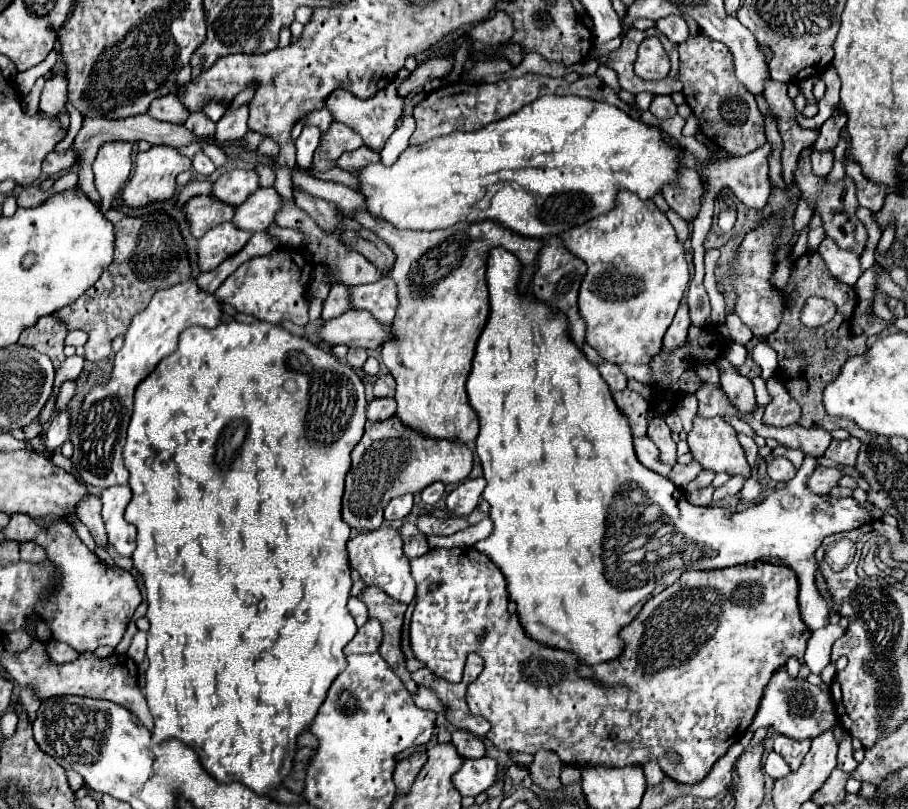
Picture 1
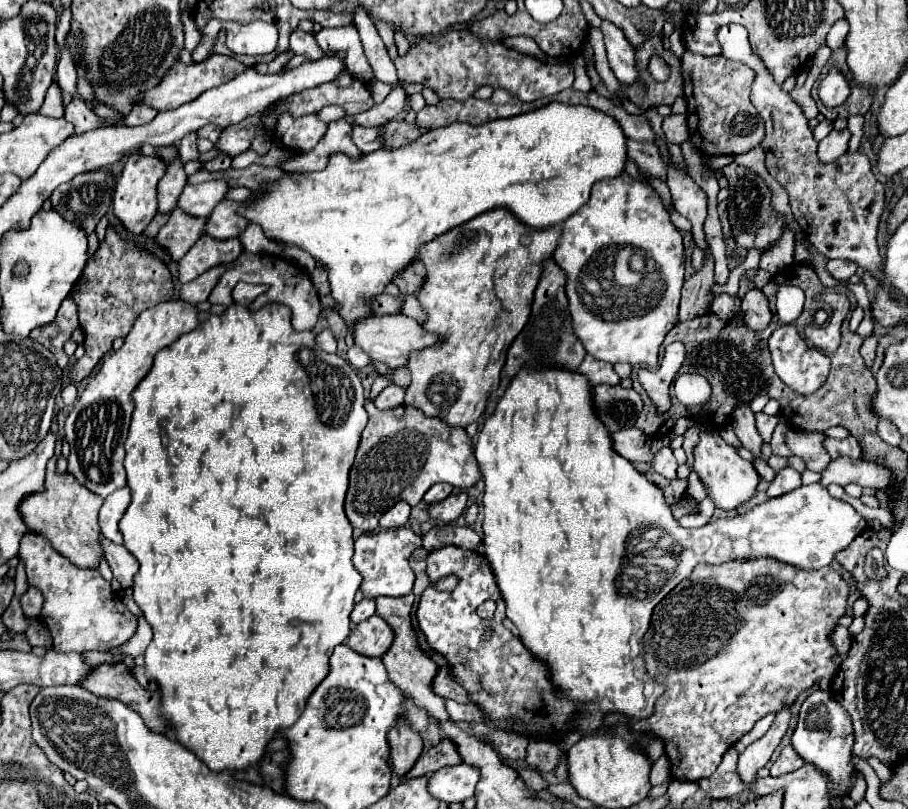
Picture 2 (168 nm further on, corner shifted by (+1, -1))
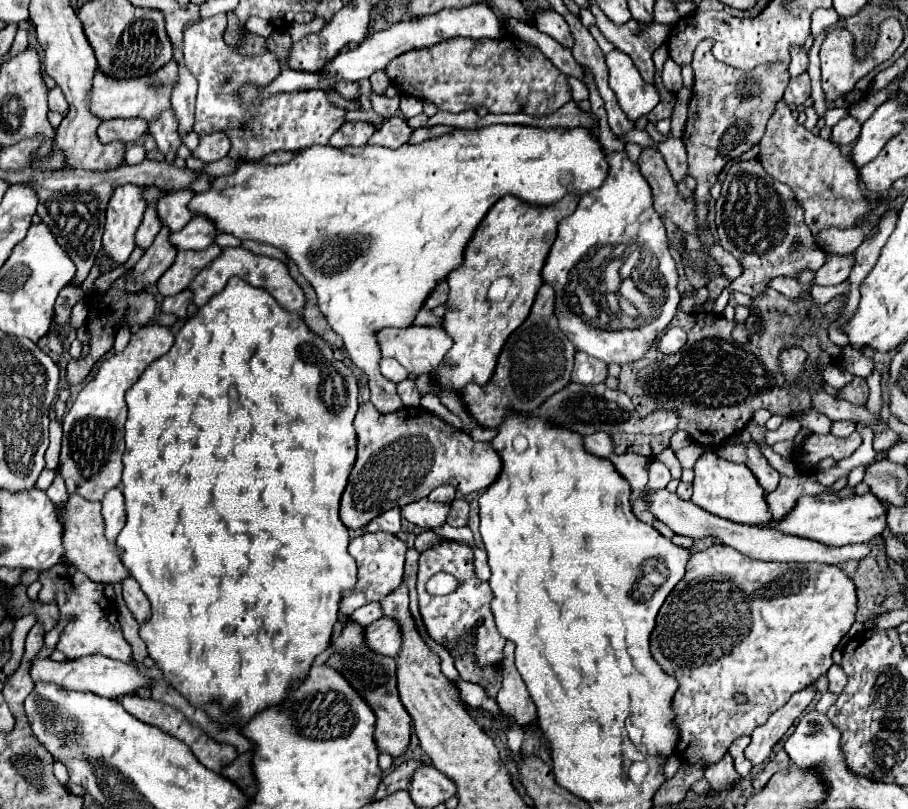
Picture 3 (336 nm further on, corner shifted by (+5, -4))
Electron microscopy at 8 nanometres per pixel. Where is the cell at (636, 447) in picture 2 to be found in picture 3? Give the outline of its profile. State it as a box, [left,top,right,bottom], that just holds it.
[584,432,614,458]

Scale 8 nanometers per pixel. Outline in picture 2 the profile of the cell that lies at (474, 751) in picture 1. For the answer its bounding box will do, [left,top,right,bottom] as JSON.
[404,739,460,779]

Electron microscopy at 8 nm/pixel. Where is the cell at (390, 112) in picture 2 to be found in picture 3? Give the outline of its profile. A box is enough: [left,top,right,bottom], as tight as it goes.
[330,122,376,146]

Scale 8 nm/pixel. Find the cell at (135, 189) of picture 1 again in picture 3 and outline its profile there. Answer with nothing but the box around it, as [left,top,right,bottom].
[102,184,146,264]

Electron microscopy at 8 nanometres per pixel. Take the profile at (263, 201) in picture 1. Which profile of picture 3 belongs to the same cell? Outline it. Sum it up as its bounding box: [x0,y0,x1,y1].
[170,214,218,250]

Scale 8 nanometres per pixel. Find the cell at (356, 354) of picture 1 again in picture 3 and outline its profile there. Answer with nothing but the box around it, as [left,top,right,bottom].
[380,358,408,382]

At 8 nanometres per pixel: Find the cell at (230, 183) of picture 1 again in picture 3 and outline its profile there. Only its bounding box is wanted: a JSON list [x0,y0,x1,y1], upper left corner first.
[158,190,196,232]

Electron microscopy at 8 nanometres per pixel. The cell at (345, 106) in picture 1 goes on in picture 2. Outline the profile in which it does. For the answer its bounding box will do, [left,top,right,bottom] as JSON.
[384,121,428,147]

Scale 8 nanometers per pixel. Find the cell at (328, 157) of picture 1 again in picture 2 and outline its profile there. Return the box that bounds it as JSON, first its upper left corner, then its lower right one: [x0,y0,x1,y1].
[352,127,384,153]

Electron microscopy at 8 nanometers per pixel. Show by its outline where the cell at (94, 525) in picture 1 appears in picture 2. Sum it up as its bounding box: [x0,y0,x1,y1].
[102,537,138,589]

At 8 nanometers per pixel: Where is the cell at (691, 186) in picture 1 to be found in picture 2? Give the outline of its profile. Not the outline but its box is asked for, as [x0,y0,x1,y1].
[626,137,666,181]

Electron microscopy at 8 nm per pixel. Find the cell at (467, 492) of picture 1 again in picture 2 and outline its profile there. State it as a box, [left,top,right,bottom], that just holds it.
[428,491,468,523]

